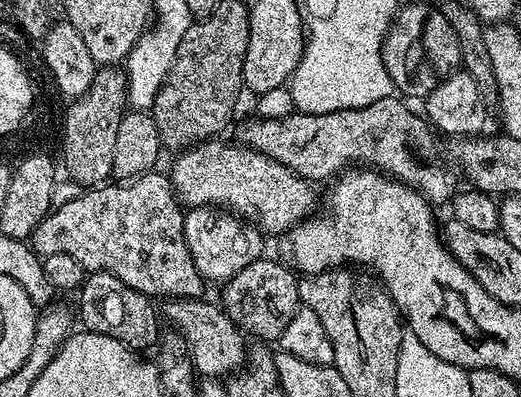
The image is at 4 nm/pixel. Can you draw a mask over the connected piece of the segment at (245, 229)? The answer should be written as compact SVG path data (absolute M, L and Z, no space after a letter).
M207 206L192 207L186 211L183 219L183 235L185 236L188 254L194 262L204 281L225 284L229 279L247 268L264 255L264 235L252 223L244 222L236 215L221 212L214 219L212 211Z

